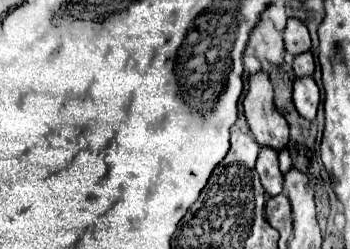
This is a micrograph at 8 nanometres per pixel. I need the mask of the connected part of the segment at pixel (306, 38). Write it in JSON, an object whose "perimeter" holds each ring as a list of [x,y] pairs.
{"perimeter":[[[288,19],[282,35],[286,43],[286,53],[296,57],[304,51],[310,51],[310,35],[308,35],[306,25],[300,19]]]}

